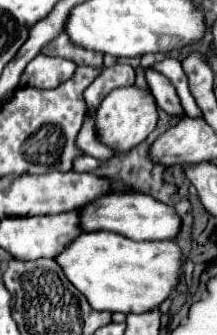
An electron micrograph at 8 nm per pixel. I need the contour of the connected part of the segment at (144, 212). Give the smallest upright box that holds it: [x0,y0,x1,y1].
[80,192,182,242]

